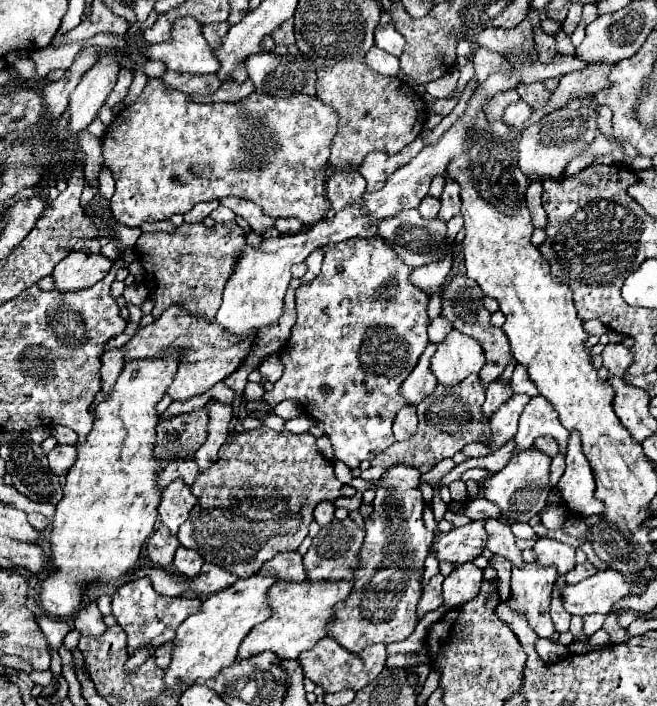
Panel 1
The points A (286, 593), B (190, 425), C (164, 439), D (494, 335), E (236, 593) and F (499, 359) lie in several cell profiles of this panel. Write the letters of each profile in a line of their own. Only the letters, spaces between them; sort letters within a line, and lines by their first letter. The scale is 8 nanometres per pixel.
A
B C
D F
E

